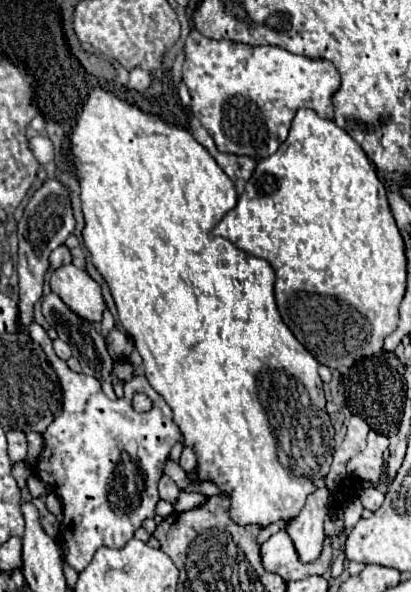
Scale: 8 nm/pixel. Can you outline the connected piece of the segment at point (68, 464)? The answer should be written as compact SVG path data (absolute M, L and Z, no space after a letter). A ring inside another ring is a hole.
M33 323L27 331L41 345L63 389L63 411L43 433L43 457L37 461L35 471L63 505L59 543L65 549L65 561L75 571L81 571L101 545L119 549L133 537L143 519L155 515L157 483L171 447L181 439L181 431L173 423L171 407L149 385L145 375L127 381L123 401L111 401L95 377L71 371L55 355L51 339L41 325ZM135 393L145 393L153 401L147 413L133 409L131 399Z

